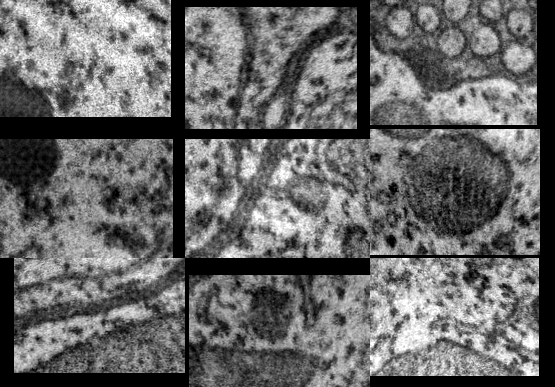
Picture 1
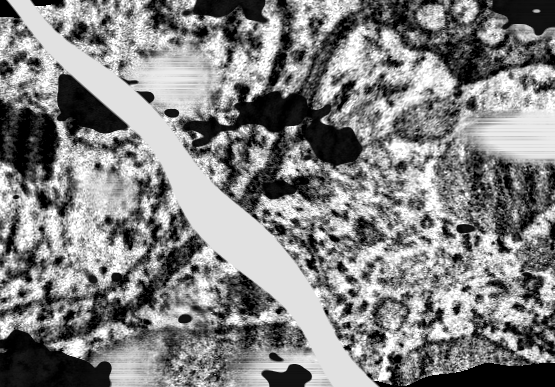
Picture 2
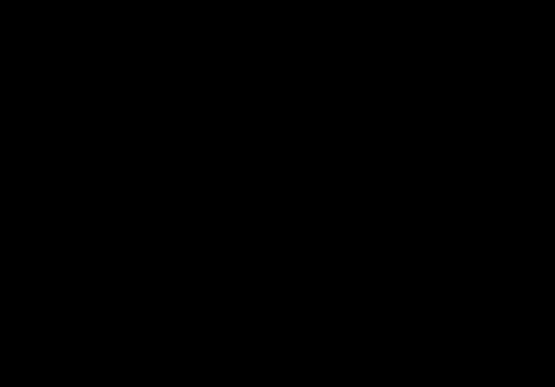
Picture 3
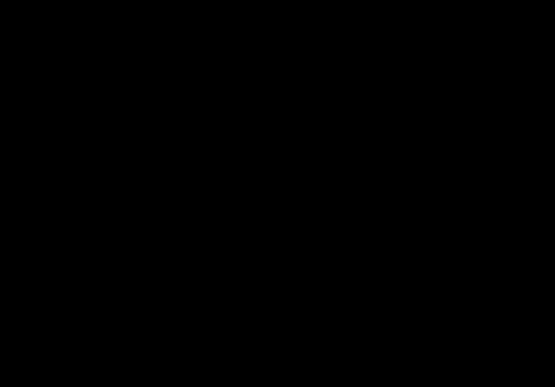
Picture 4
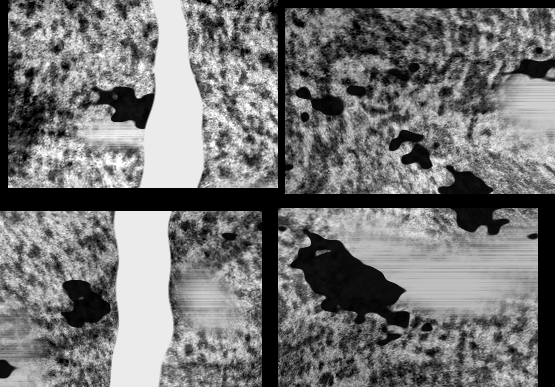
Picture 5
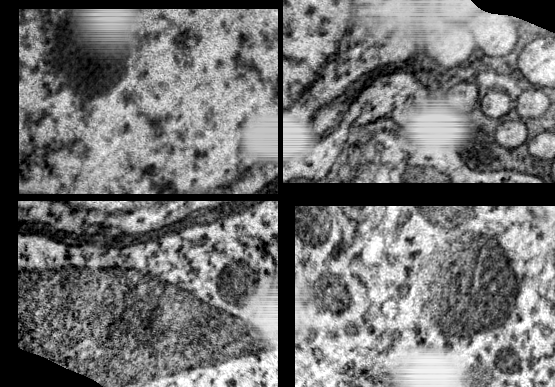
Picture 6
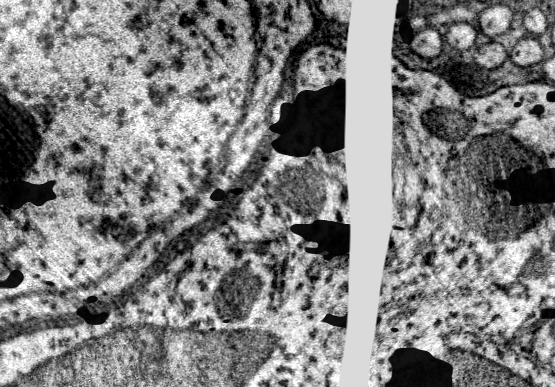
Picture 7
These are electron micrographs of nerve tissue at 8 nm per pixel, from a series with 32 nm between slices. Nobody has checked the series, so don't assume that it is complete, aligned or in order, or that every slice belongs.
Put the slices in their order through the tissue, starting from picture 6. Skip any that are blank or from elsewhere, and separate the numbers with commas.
6, 7, 1, 2, 5

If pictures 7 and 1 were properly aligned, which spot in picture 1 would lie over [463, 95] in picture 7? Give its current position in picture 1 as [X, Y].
[425, 88]

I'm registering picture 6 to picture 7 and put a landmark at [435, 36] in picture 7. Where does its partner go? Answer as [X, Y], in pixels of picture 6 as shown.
[474, 92]

